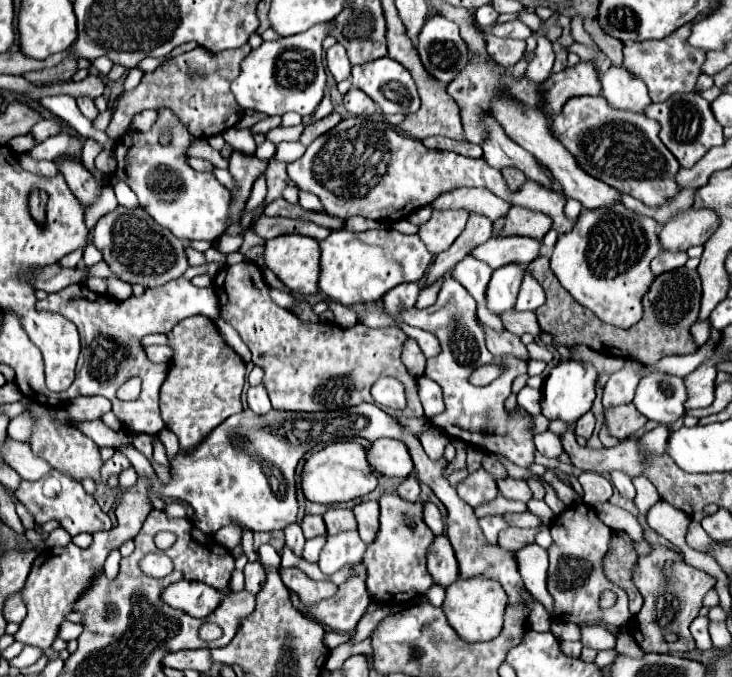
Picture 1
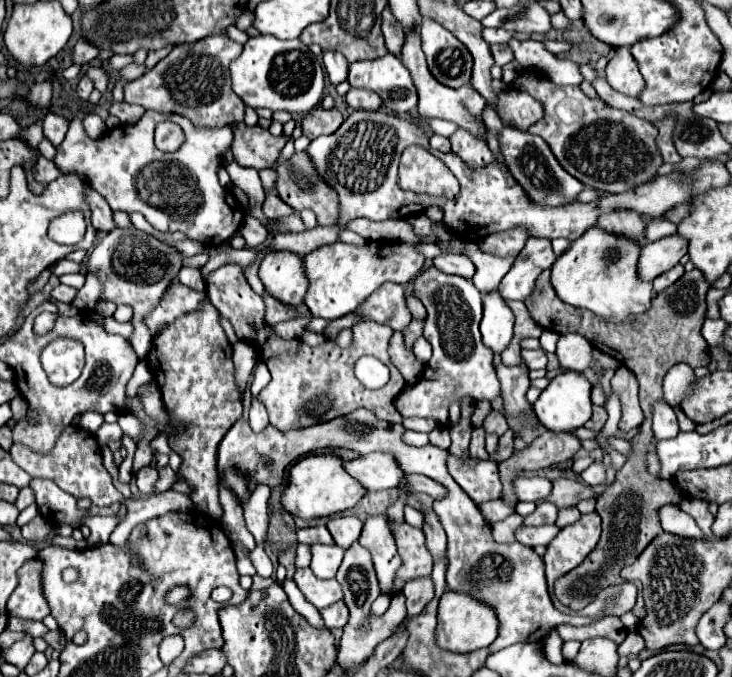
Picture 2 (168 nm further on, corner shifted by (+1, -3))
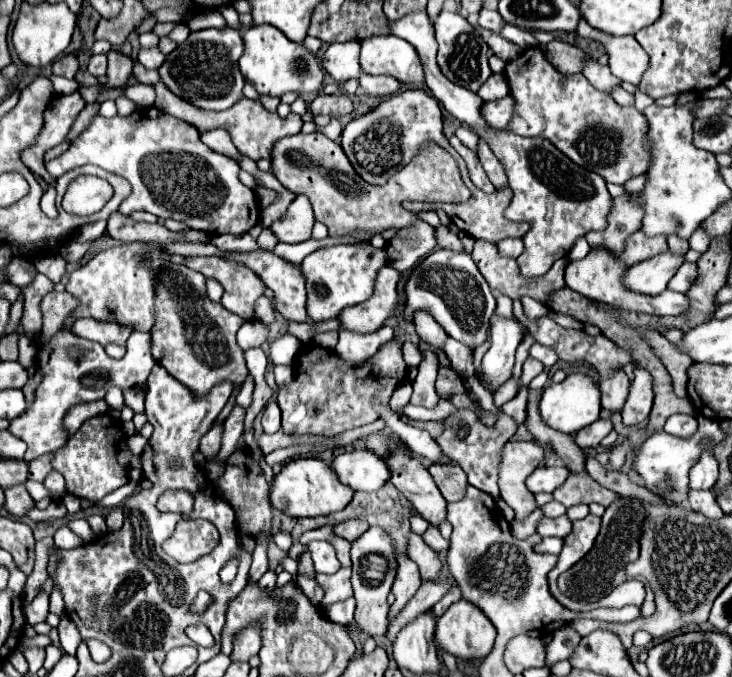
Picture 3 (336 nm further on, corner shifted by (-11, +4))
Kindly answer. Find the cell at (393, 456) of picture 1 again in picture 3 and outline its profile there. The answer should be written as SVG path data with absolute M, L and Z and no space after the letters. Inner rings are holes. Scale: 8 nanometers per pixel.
M368 450L342 452L330 462L330 468L334 468L338 480L354 492L380 490L390 478L386 462Z

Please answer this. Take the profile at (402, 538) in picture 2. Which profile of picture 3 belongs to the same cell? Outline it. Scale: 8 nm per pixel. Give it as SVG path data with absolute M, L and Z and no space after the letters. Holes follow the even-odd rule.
M430 526L430 528L422 534L422 538L424 538L424 542L426 542L430 548L434 548L434 550L448 550L448 540L442 538L442 534L438 532L436 526Z

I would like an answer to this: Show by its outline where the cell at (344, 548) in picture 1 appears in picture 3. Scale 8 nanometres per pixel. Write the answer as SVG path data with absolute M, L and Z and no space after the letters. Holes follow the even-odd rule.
M310 542L308 546L308 552L312 554L312 560L314 560L314 568L316 572L322 572L322 574L334 574L340 570L340 562L336 558L336 552L334 552L334 546L330 542Z

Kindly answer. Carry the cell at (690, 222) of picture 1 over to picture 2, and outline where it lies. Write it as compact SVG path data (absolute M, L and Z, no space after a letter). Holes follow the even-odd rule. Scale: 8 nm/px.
M678 233L646 243L638 261L638 275L646 281L672 269L688 253L688 241Z

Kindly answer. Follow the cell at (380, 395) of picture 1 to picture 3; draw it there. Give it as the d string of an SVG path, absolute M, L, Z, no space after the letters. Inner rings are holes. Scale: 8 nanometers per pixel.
M436 248L418 266L406 282L406 304L402 316L412 322L414 312L426 310L446 330L446 334L470 348L478 348L488 338L490 316L494 314L496 300L488 288L488 282L472 262L468 252L452 252Z

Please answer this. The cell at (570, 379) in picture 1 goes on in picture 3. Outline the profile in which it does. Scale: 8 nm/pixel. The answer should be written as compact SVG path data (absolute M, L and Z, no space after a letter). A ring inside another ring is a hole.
M570 374L564 382L560 382L560 384L552 382L550 386L546 386L542 400L538 404L538 412L540 412L540 418L544 418L544 424L548 424L550 428L556 428L564 434L576 434L578 430L582 430L598 420L600 388L586 374Z

